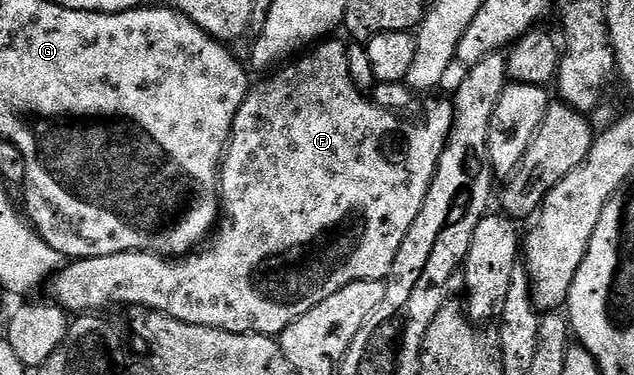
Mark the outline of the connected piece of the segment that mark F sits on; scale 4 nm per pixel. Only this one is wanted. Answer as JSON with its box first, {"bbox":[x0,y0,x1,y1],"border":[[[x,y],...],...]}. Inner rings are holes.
{"bbox":[50,38,455,337],"border":[[[327,38],[316,43],[298,58],[272,71],[268,75],[272,76],[268,80],[261,81],[256,88],[254,85],[248,91],[245,102],[241,102],[241,110],[237,110],[237,118],[231,127],[231,138],[227,142],[227,150],[223,153],[223,162],[219,169],[219,194],[225,205],[225,215],[218,229],[219,237],[217,232],[214,239],[206,246],[182,258],[168,258],[159,256],[155,252],[122,252],[84,260],[71,260],[64,263],[51,277],[50,299],[71,314],[95,314],[100,311],[98,308],[107,308],[110,304],[132,304],[132,309],[163,312],[169,318],[189,322],[193,326],[209,326],[233,334],[252,332],[258,336],[278,337],[279,333],[284,332],[293,322],[297,322],[297,318],[309,314],[313,306],[321,306],[325,298],[333,298],[337,290],[362,280],[386,281],[393,270],[393,262],[401,250],[401,242],[405,242],[417,214],[421,214],[425,194],[429,194],[429,186],[439,165],[439,155],[445,150],[453,128],[455,106],[450,99],[431,100],[427,104],[423,124],[418,124],[415,120],[402,120],[399,117],[402,115],[379,107],[374,99],[368,98],[355,87],[353,78],[349,74],[348,45],[335,39]]]}

